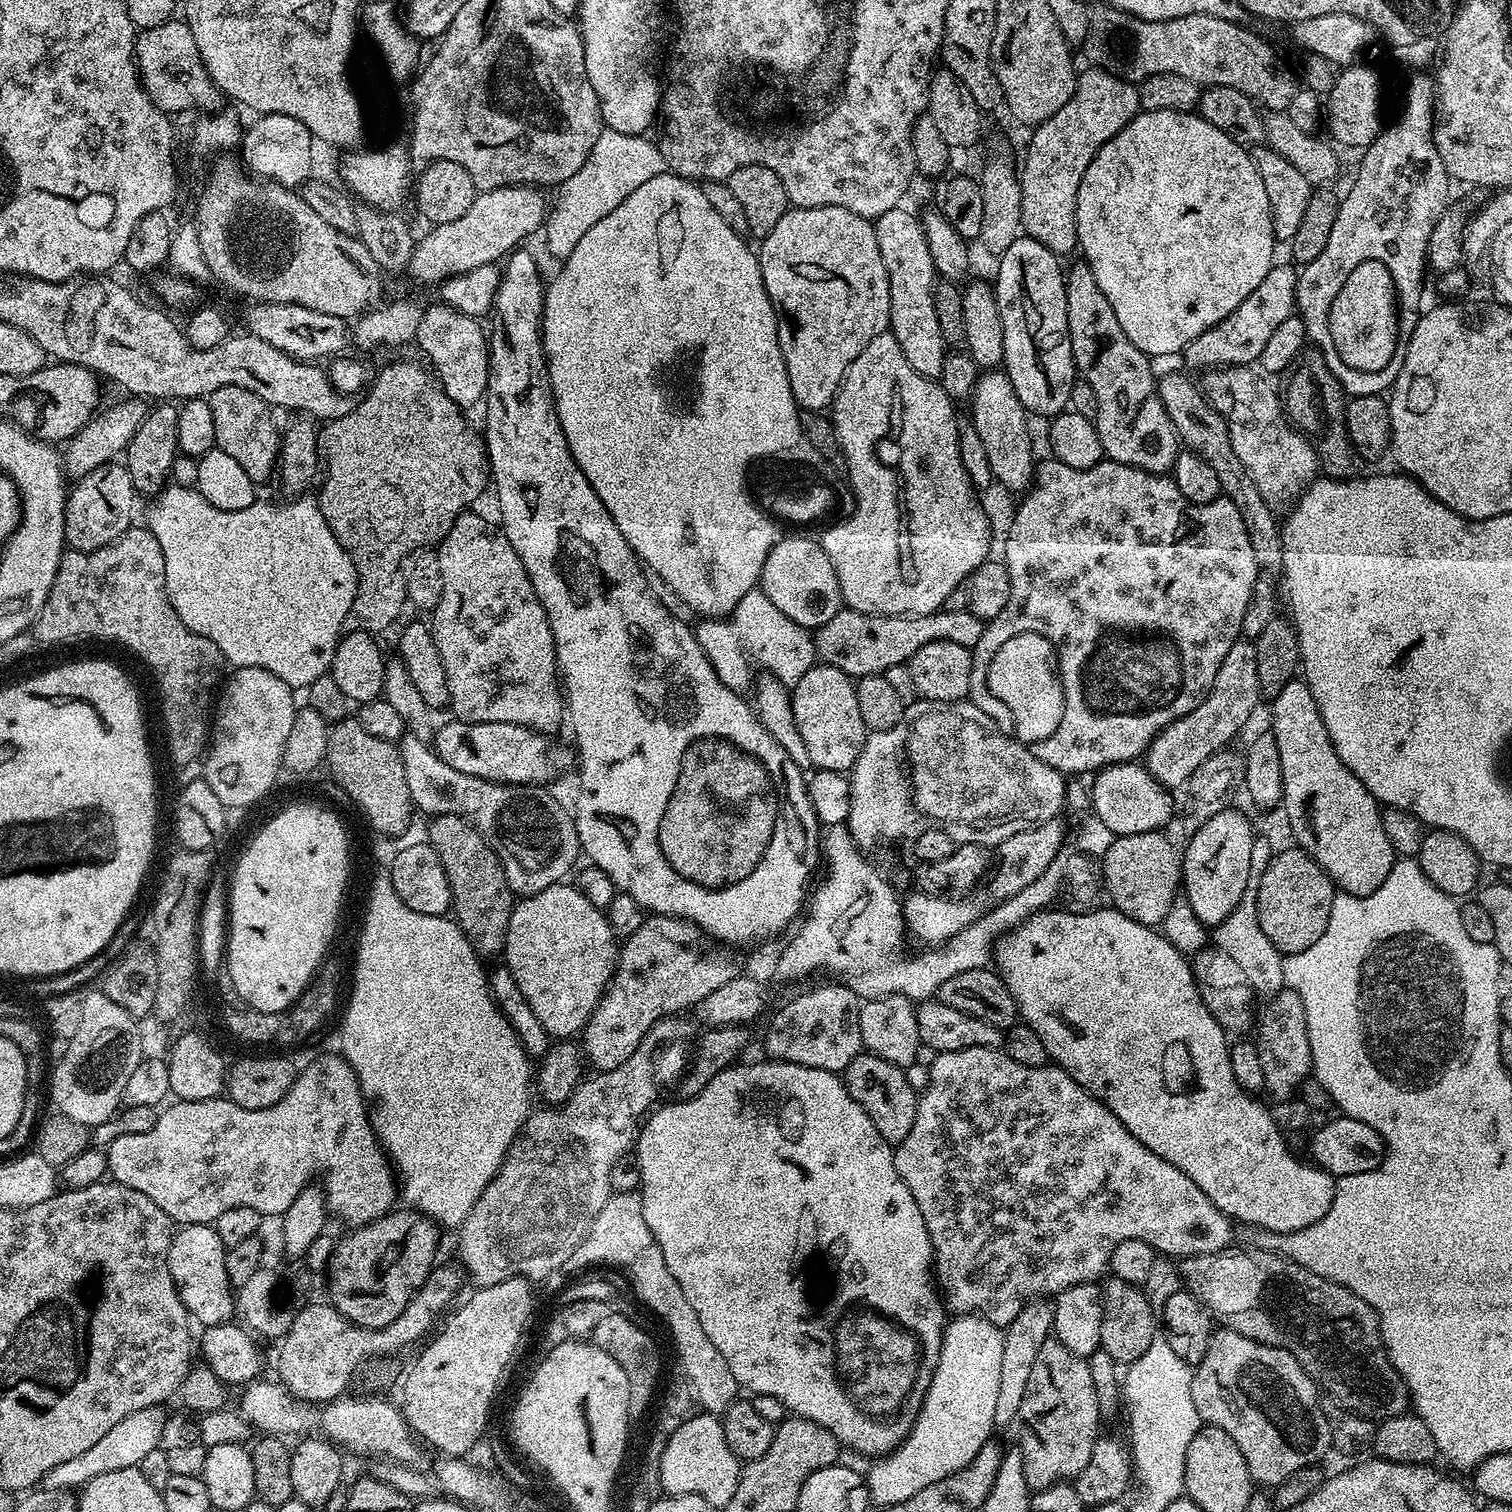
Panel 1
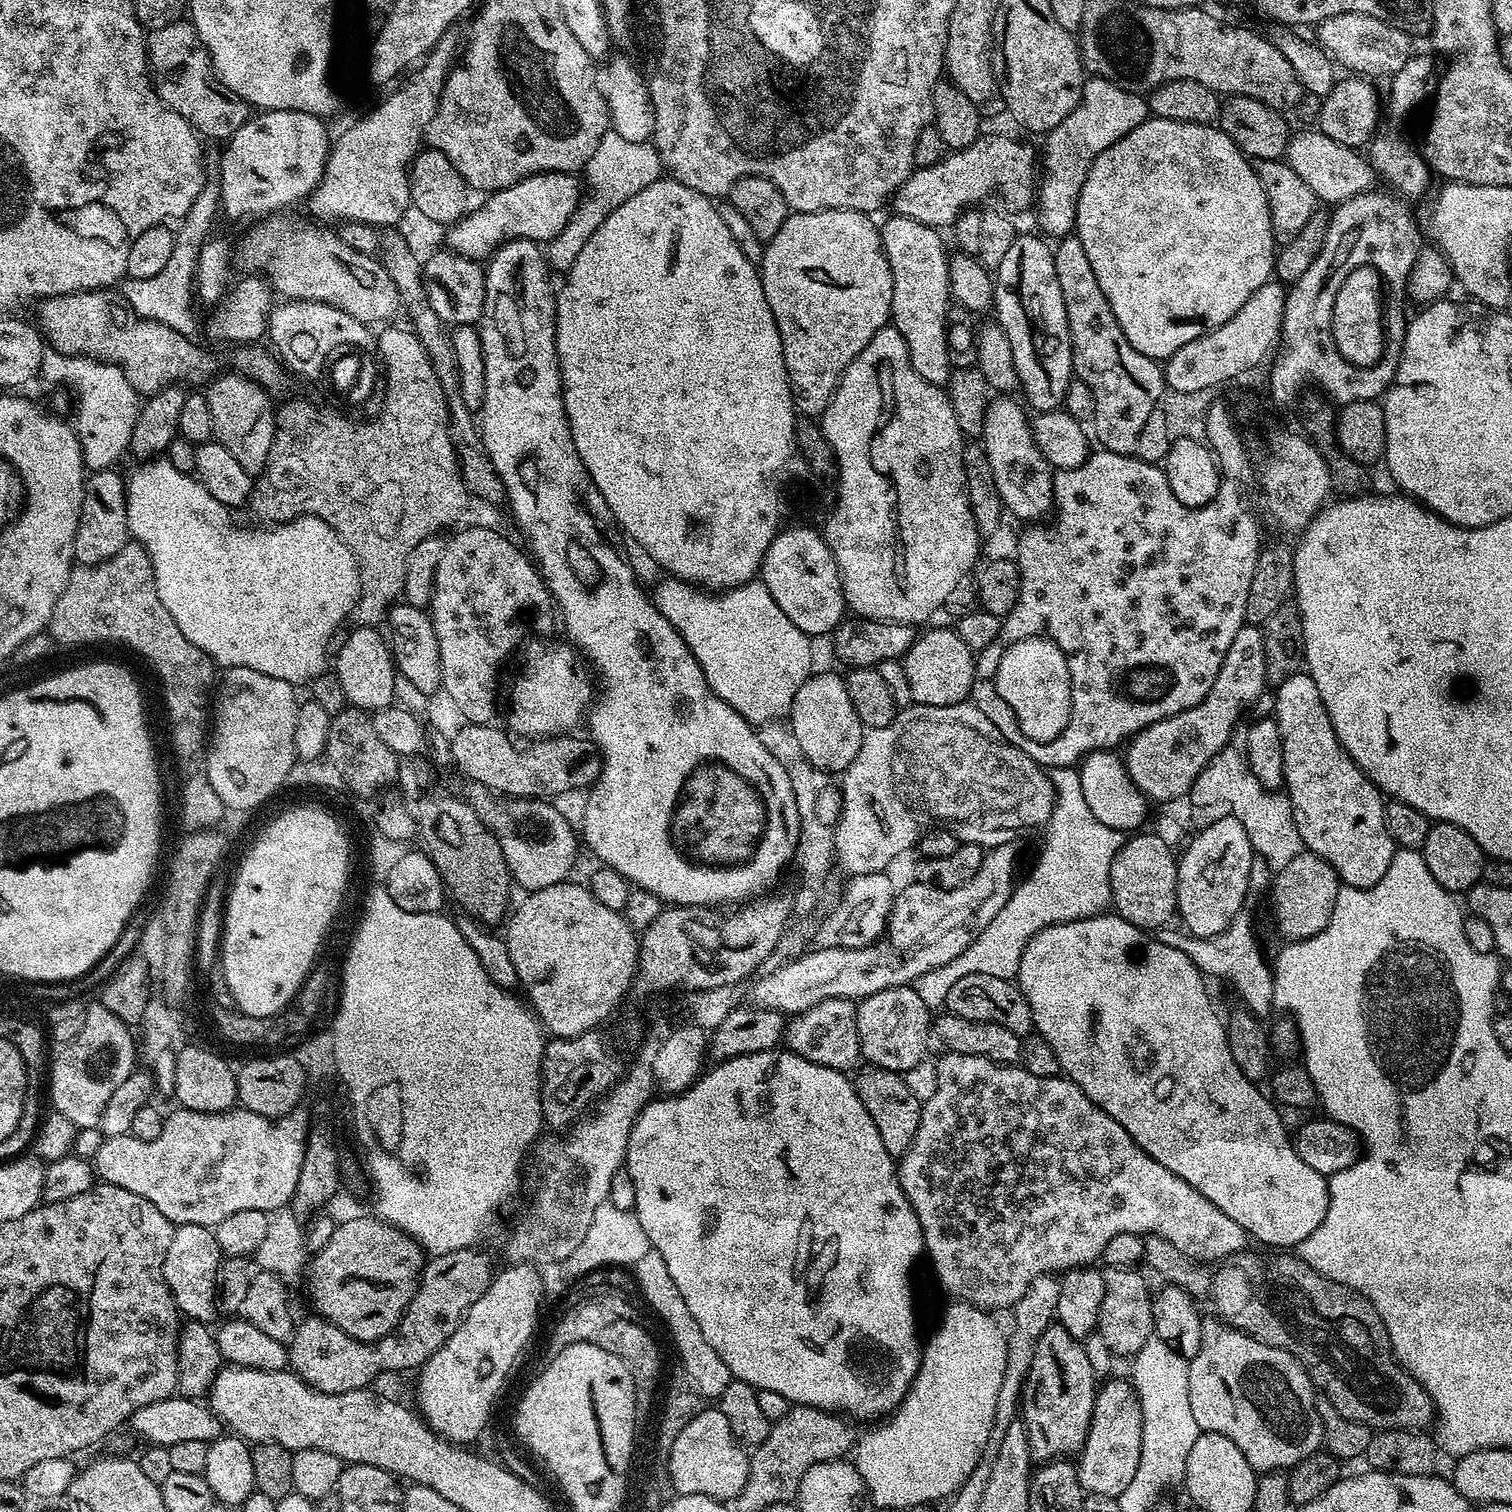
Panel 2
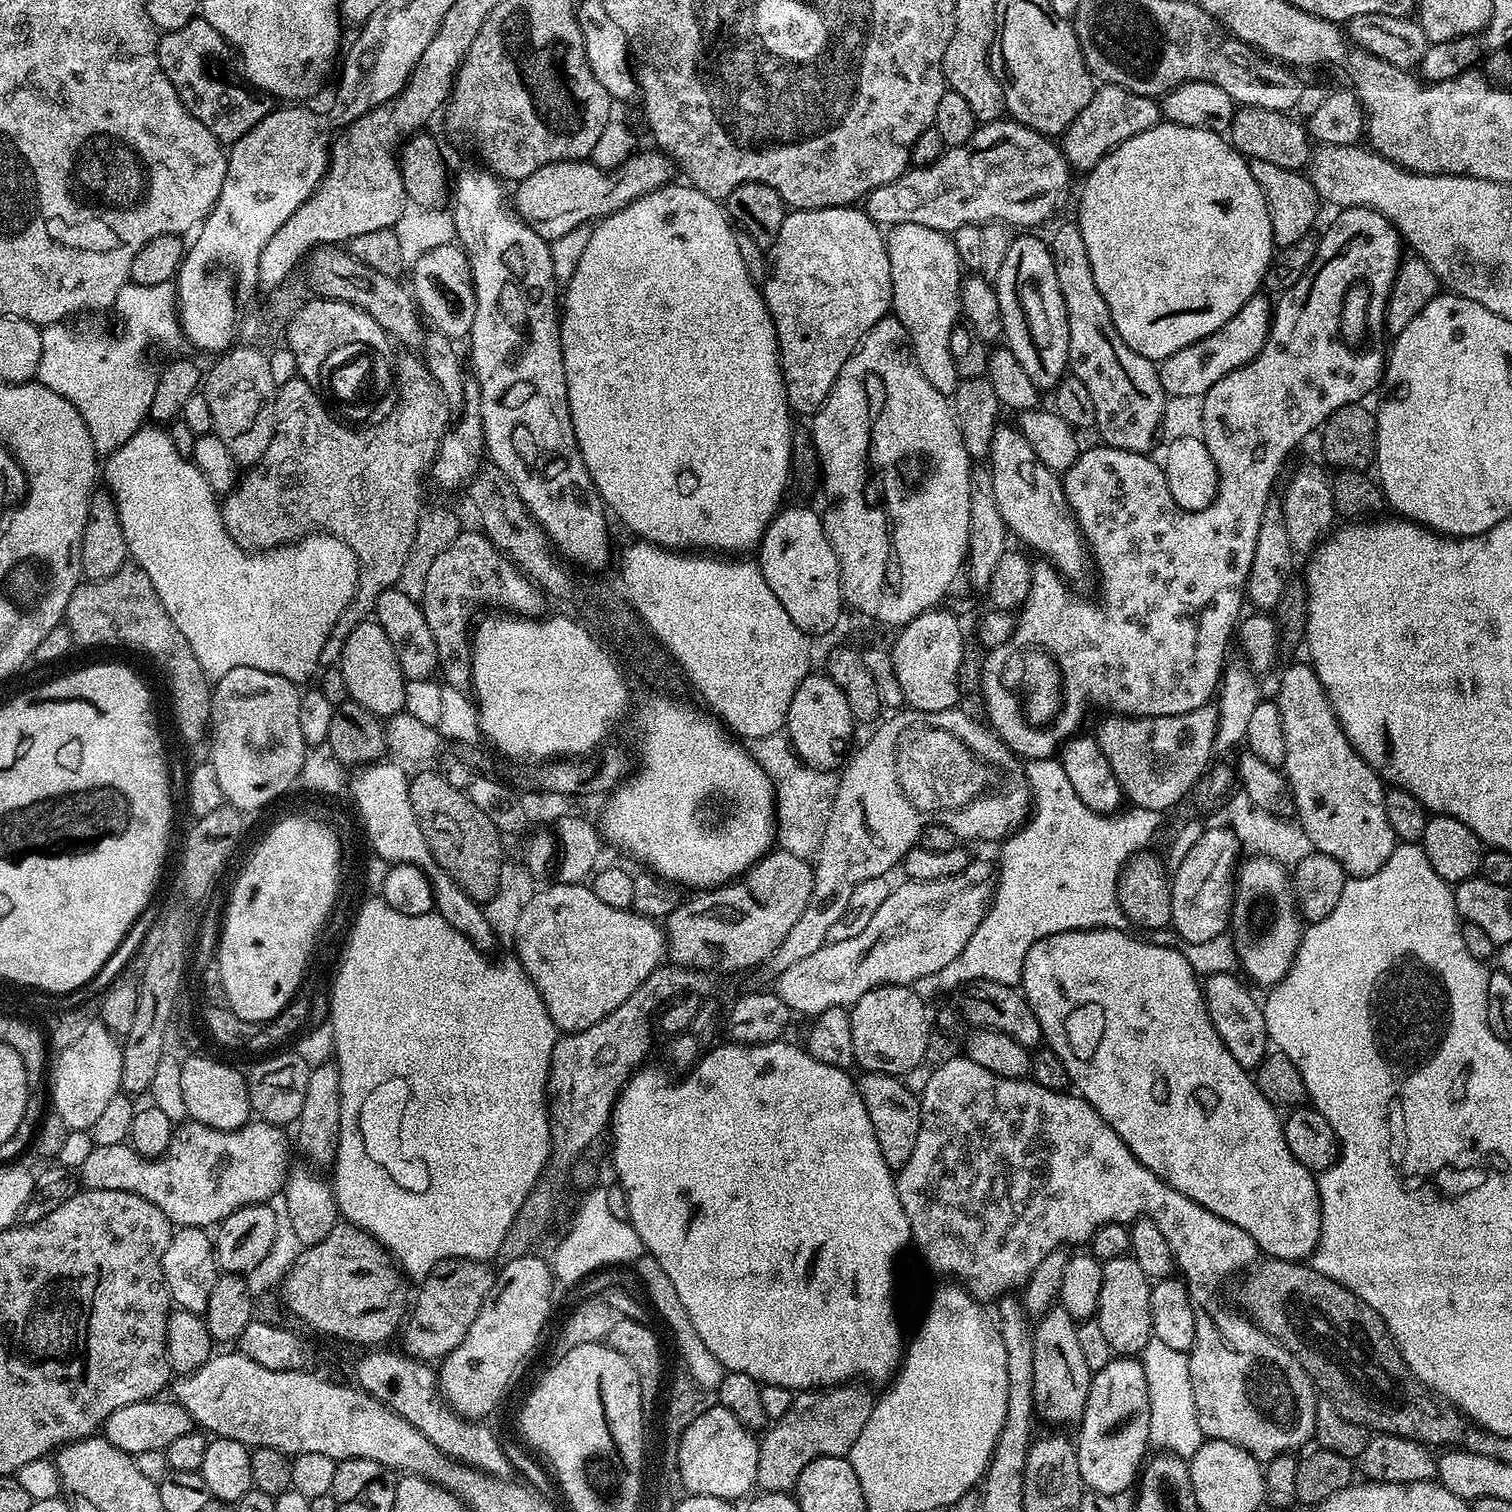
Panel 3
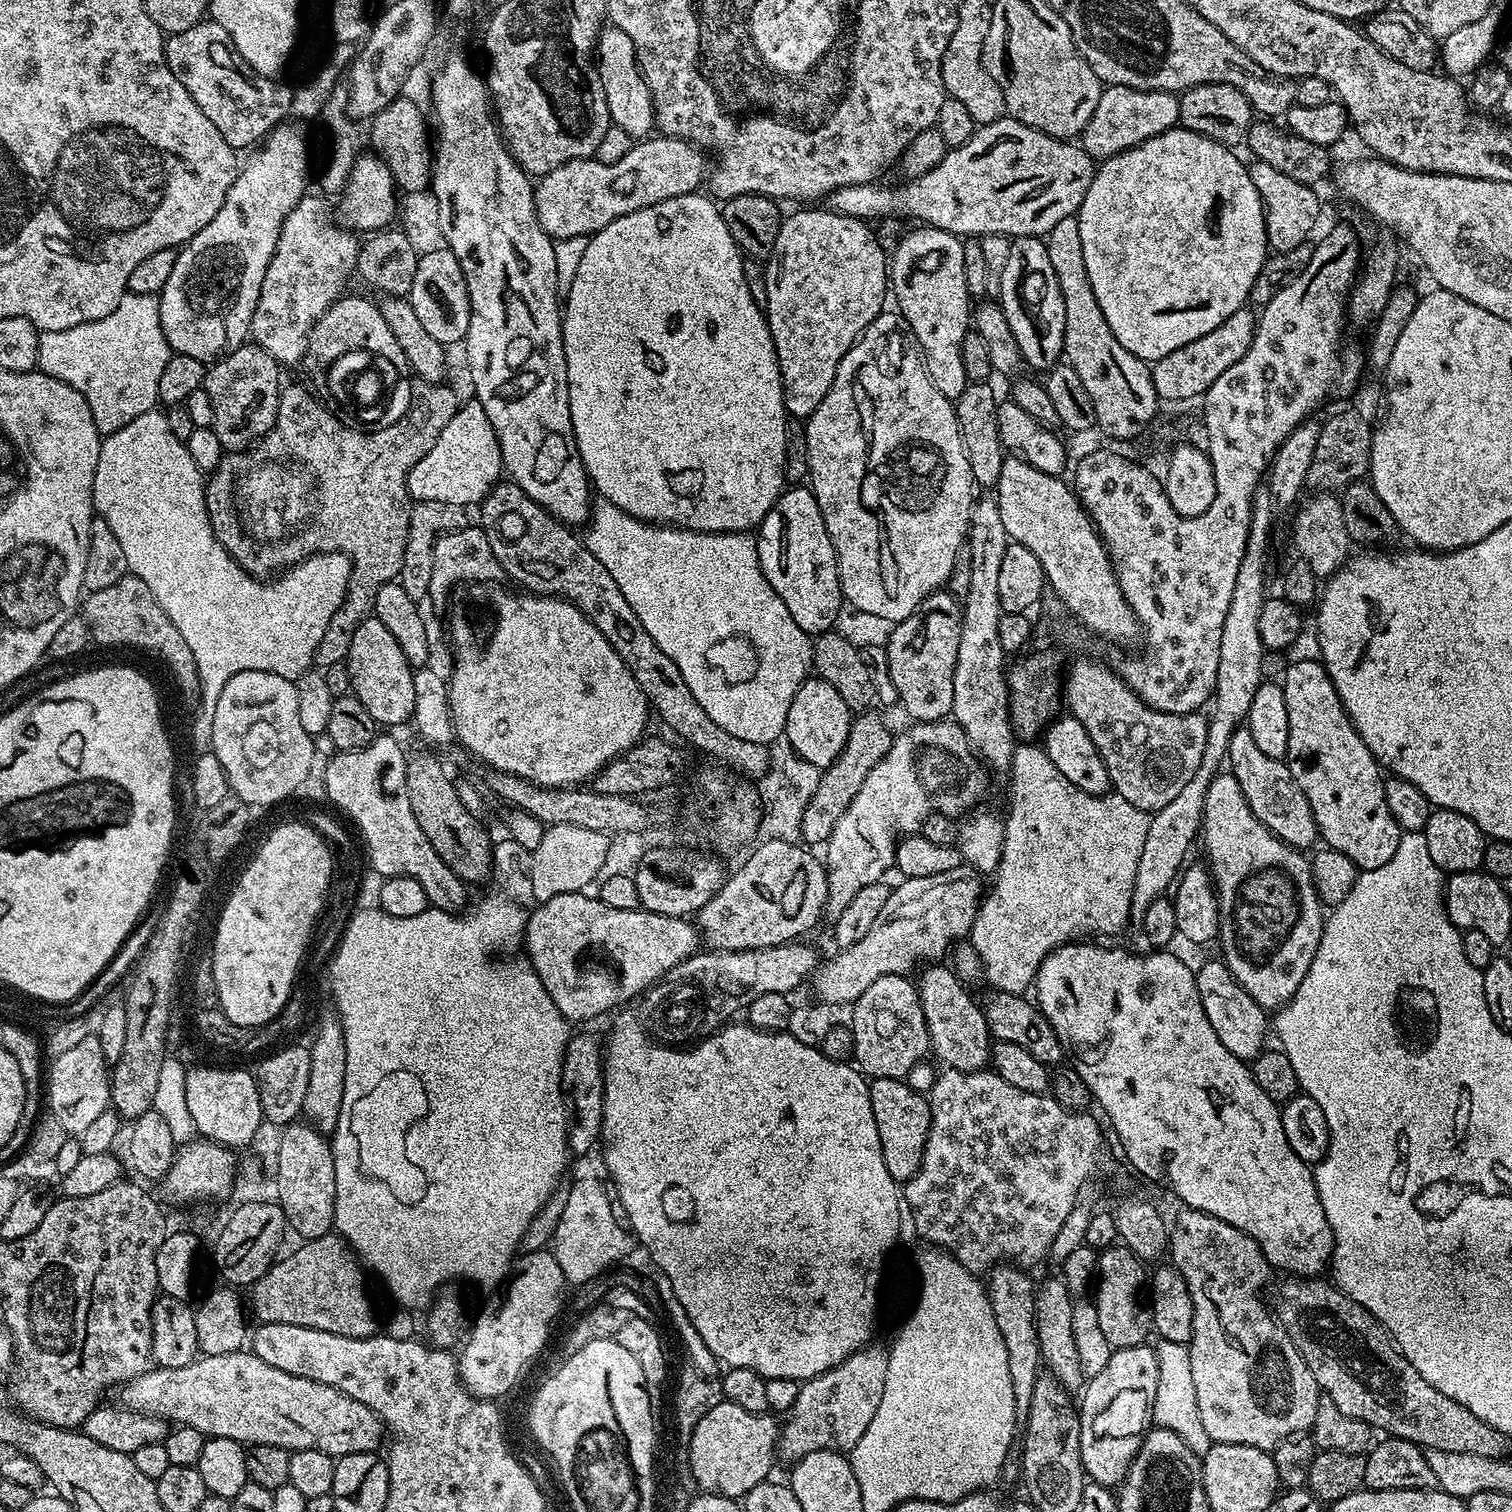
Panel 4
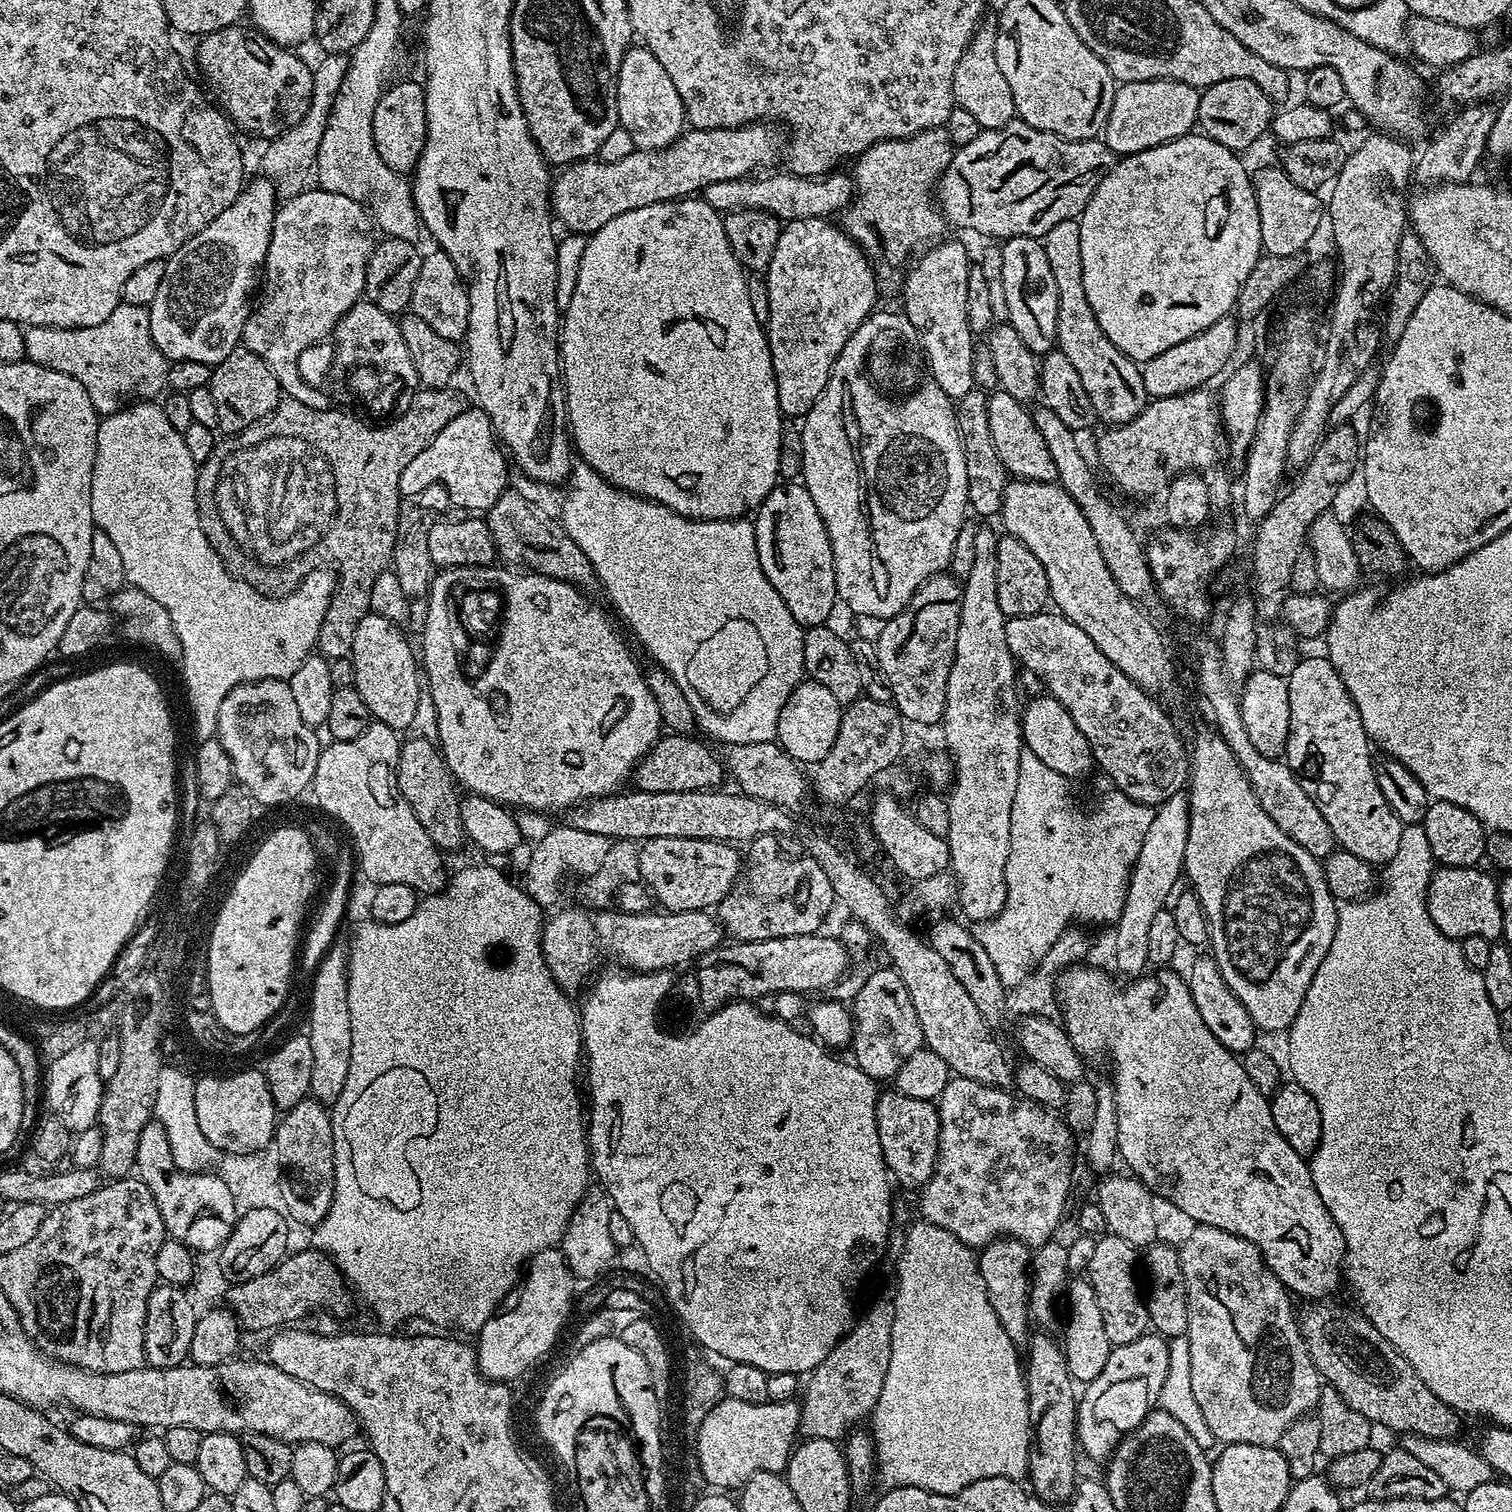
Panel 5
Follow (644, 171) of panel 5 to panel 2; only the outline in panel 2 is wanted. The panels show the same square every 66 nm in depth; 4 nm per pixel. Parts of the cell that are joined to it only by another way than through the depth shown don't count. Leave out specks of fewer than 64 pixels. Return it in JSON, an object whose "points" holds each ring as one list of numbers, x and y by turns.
{"points":[[571,172,536,173,517,184,491,193,481,208,473,207,461,216,447,229,447,247,460,256,480,262,491,257,505,240,553,240,562,226,570,222,581,199,582,180,579,175]]}

